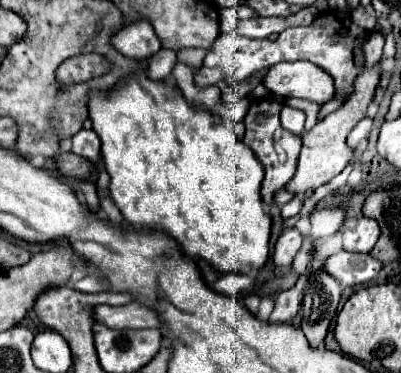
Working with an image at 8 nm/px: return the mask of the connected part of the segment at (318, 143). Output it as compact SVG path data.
M379 62L371 68L365 68L359 74L359 78L355 80L355 94L351 96L351 100L345 102L339 110L331 112L325 120L317 122L309 132L303 134L303 148L301 148L301 156L299 156L297 174L287 184L289 192L303 194L307 190L317 190L319 186L323 186L331 178L335 178L351 160L355 160L355 152L347 146L347 136L353 130L353 126L367 116L367 108L373 102L373 96L375 96L381 74L383 74L383 68L381 68Z

